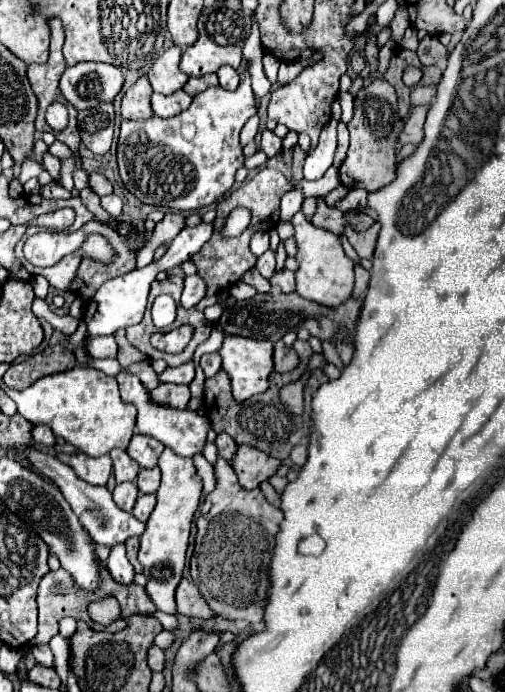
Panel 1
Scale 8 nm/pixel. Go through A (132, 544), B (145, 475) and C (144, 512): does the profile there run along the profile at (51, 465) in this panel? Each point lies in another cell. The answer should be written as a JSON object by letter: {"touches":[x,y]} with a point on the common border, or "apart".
{"A":{"touches":[132,536]},"B":"apart","C":{"touches":[137,518]}}

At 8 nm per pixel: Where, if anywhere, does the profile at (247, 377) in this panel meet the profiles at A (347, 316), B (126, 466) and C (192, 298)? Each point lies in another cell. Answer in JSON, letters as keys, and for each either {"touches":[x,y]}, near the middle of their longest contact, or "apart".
{"A":{"touches":[249,337]},"B":"apart","C":"apart"}

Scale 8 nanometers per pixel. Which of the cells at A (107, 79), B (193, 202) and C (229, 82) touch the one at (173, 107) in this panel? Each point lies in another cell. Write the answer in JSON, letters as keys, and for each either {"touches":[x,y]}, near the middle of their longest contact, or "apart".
{"A":"apart","B":{"touches":[175,115]},"C":"apart"}

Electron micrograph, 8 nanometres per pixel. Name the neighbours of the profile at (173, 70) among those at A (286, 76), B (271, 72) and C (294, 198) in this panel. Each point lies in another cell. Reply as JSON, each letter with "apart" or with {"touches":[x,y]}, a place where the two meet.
{"A":"apart","B":"apart","C":"apart"}

